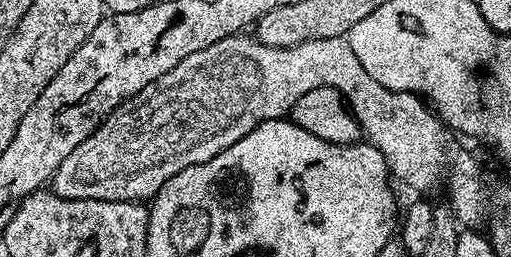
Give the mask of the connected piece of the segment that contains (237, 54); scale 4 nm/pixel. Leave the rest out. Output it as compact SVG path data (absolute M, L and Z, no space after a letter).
M237 34L182 58L174 70L166 70L162 78L150 82L129 100L123 100L104 121L94 129L66 158L53 174L51 191L66 199L102 199L151 201L157 190L170 178L195 164L204 164L210 158L222 154L234 142L238 142L250 130L264 120L279 120L287 117L302 94L319 88L336 88L360 125L363 135L384 156L388 171L404 184L409 184L416 194L428 194L445 180L452 215L461 225L468 226L472 220L472 200L480 196L480 164L464 148L444 137L446 128L435 111L421 97L412 92L392 92L382 82L374 82L366 74L366 66L358 62L358 54L343 36L318 38L289 48L275 48L261 44L252 34Z

